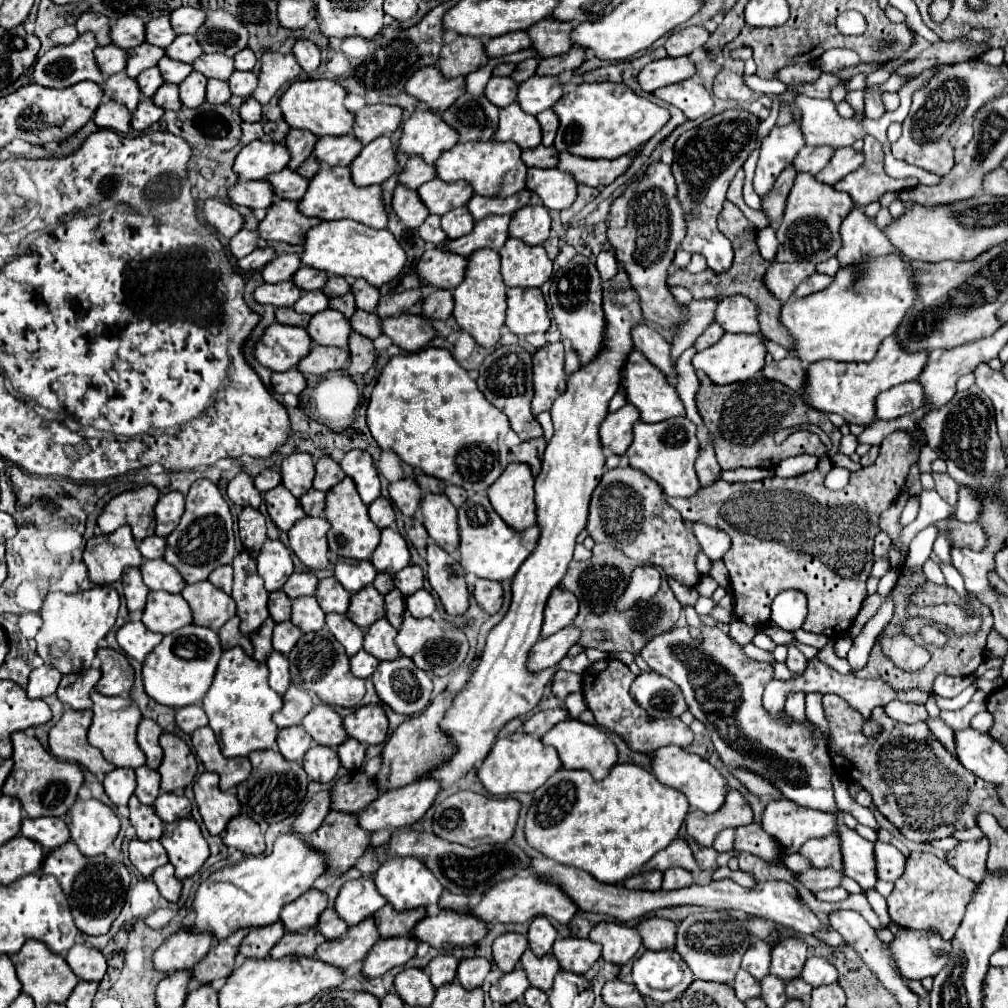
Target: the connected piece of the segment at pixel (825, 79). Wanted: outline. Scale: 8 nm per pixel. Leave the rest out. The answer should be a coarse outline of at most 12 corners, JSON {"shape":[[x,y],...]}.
{"shape":[[822,74],[814,84],[794,88],[812,98],[830,98],[830,88],[842,82]]}

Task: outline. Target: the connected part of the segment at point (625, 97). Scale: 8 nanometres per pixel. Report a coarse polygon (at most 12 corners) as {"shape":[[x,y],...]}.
{"shape":[[614,82],[578,84],[552,108],[556,150],[618,158],[666,108]]}

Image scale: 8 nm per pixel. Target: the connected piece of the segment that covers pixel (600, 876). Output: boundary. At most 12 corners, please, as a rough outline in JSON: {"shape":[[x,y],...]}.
{"shape":[[636,764],[560,768],[526,814],[546,858],[618,884],[678,834]]}

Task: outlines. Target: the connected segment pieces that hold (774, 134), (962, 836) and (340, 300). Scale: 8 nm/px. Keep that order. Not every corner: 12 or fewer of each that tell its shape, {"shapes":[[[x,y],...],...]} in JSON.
{"shapes":[[[800,120],[772,128],[760,144],[754,188],[770,192],[804,144]],[[974,826],[968,830],[954,830],[956,840],[976,840],[984,834]],[[344,294],[330,298],[330,308],[336,308],[346,318],[356,310],[354,296]]]}

